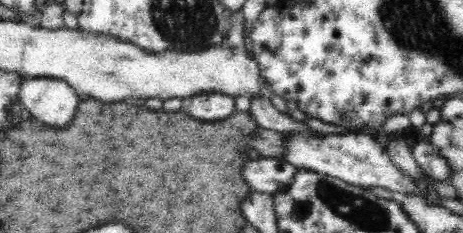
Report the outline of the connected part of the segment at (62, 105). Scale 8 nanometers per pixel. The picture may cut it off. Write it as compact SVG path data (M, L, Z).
M44 78L22 80L18 99L32 118L56 130L70 124L82 101L68 83Z

